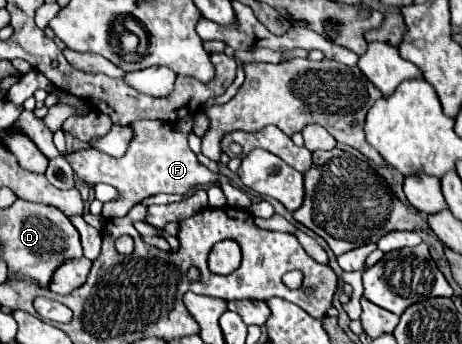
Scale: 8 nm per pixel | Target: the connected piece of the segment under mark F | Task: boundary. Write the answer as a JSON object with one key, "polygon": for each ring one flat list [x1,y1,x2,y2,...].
{"polygon":[[193,116,181,118,177,130,161,120,135,120,130,127,135,130,135,134,123,158,101,154,95,148,79,150,77,154,67,156,75,174,79,178,87,178,87,184,93,186,93,184,105,182,119,190,121,198,103,205,101,214,104,218,126,216,137,202,159,192,187,194,195,186,215,184,219,180,219,174,213,174,209,168,205,168,187,144,187,136,191,134,191,128,193,128]]}

